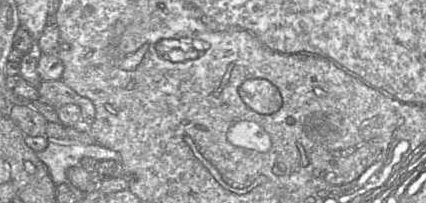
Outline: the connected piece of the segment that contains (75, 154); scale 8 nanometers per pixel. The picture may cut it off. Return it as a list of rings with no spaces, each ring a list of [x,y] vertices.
[[[49,141],[47,147],[36,152],[37,157],[47,167],[55,186],[68,182],[67,171],[77,166],[83,157],[99,160],[121,162],[120,155],[97,143],[94,144],[61,144]]]

